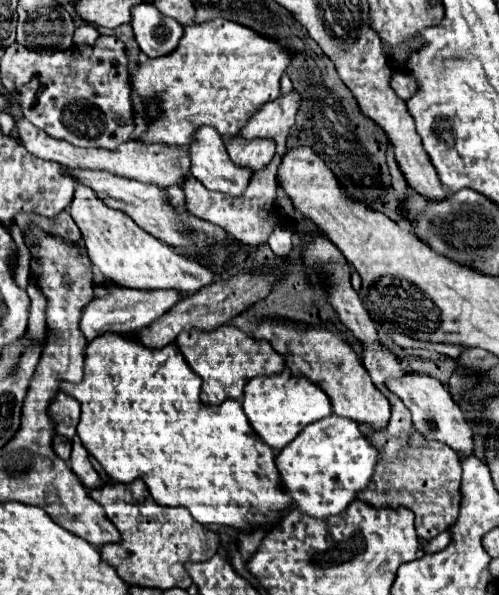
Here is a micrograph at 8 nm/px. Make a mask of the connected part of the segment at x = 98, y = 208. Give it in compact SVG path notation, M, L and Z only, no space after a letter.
M84 184L76 186L74 200L70 204L70 216L82 232L90 262L104 274L104 278L120 286L142 290L176 288L184 294L192 294L212 282L212 272L204 268L198 260L186 258L162 240L148 236L148 232L144 232L132 218L124 216L124 212L108 208L104 200L100 200L96 192L92 192L92 188Z

